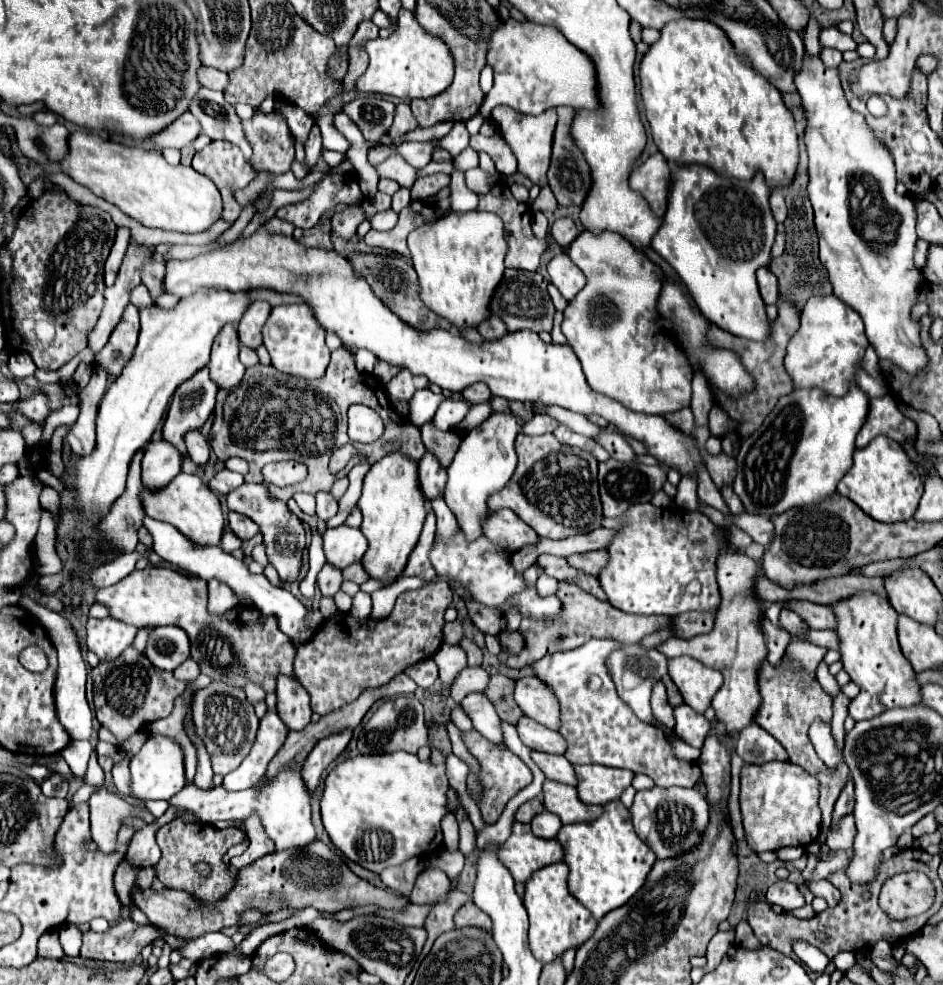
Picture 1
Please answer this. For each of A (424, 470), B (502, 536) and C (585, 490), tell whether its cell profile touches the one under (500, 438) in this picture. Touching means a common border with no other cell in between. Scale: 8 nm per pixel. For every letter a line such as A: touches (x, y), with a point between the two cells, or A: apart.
A: touches (445, 482)
B: touches (484, 522)
C: touches (511, 475)

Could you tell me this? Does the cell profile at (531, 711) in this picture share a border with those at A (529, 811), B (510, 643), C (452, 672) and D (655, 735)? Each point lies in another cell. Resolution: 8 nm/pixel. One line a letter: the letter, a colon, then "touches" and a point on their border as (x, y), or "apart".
A: apart
B: apart
C: apart
D: touches (555, 696)

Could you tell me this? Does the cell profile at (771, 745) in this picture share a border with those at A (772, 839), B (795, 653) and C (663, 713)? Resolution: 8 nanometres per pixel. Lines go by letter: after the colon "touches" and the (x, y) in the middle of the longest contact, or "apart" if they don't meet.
A: touches (766, 762)
B: touches (774, 738)
C: apart

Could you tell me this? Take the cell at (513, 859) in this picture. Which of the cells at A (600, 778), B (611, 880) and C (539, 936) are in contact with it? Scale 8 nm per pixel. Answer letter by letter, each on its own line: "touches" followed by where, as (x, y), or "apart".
A: apart
B: touches (561, 848)
C: touches (543, 866)

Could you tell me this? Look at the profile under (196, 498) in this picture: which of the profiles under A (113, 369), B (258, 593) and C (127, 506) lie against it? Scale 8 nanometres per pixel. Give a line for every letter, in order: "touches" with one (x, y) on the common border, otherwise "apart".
A: apart
B: touches (180, 532)
C: touches (141, 502)

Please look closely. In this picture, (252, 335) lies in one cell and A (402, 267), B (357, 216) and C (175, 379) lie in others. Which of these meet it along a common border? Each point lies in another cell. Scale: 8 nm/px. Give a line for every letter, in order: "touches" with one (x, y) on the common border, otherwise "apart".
A: apart
B: apart
C: touches (243, 313)

